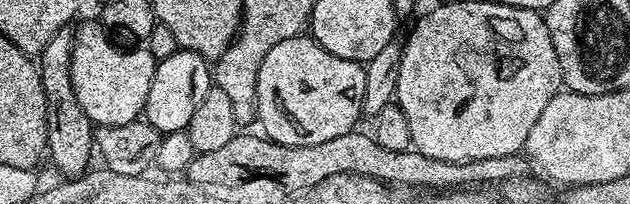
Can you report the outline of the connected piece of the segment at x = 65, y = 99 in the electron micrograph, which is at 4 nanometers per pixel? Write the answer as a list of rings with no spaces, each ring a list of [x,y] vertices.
[[[72,25],[64,26],[43,48],[39,55],[39,69],[43,92],[46,94],[47,158],[54,170],[66,179],[80,178],[90,169],[89,157],[95,154],[95,124],[83,112],[79,96],[71,84],[71,52],[77,35]]]

